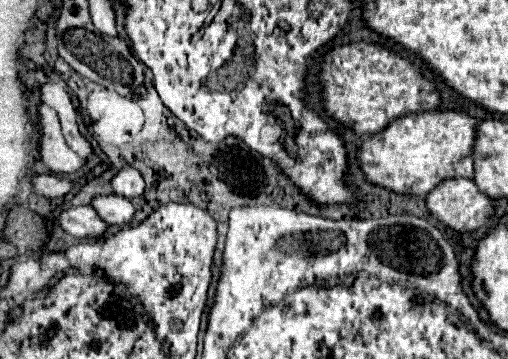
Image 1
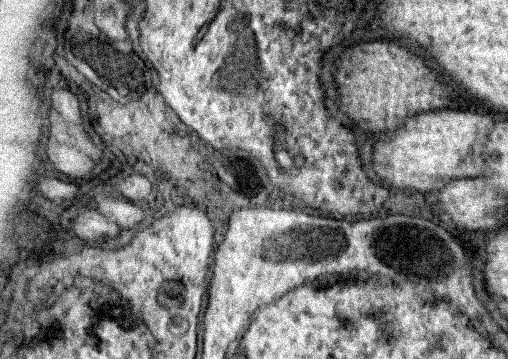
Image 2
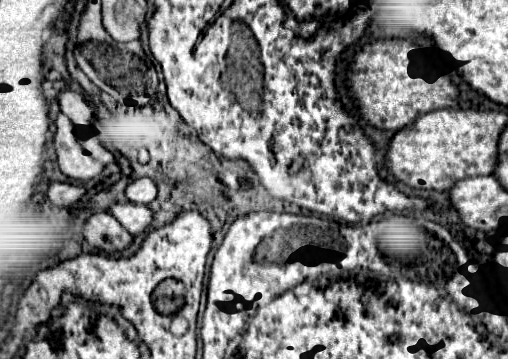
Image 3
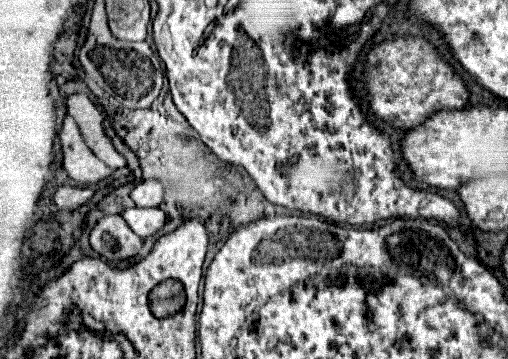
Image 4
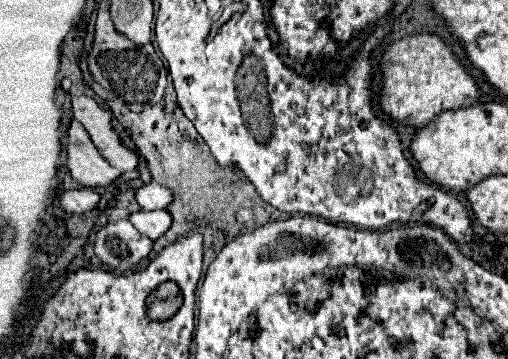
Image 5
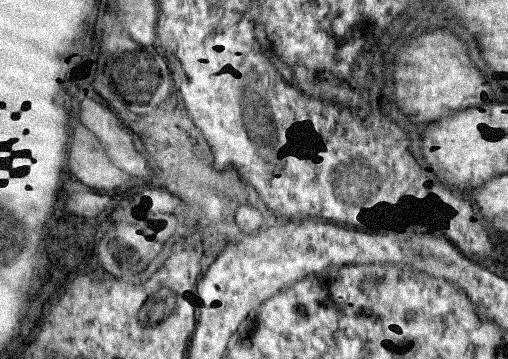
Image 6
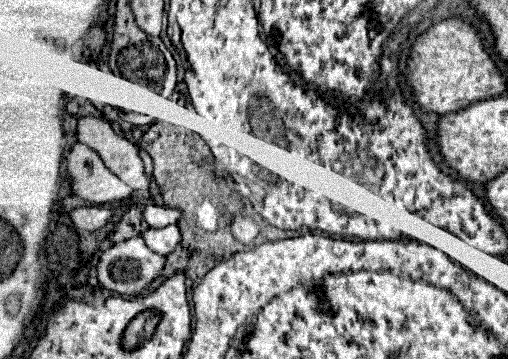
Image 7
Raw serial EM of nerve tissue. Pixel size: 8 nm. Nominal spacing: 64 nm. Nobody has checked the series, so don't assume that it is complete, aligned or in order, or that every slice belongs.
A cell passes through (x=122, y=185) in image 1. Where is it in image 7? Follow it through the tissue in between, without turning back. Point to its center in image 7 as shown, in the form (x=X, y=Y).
(x=157, y=218)

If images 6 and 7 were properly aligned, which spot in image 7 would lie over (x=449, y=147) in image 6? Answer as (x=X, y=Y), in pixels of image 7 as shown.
(x=452, y=141)

